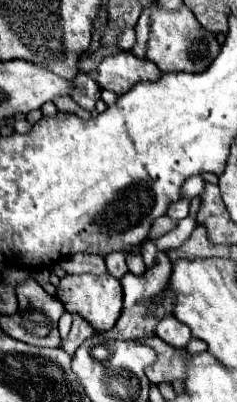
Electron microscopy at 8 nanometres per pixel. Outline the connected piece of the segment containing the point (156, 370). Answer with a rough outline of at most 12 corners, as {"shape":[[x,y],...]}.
{"shape":[[158,337],[142,339],[158,353],[146,367],[152,383],[186,379],[182,349],[170,347]]}

